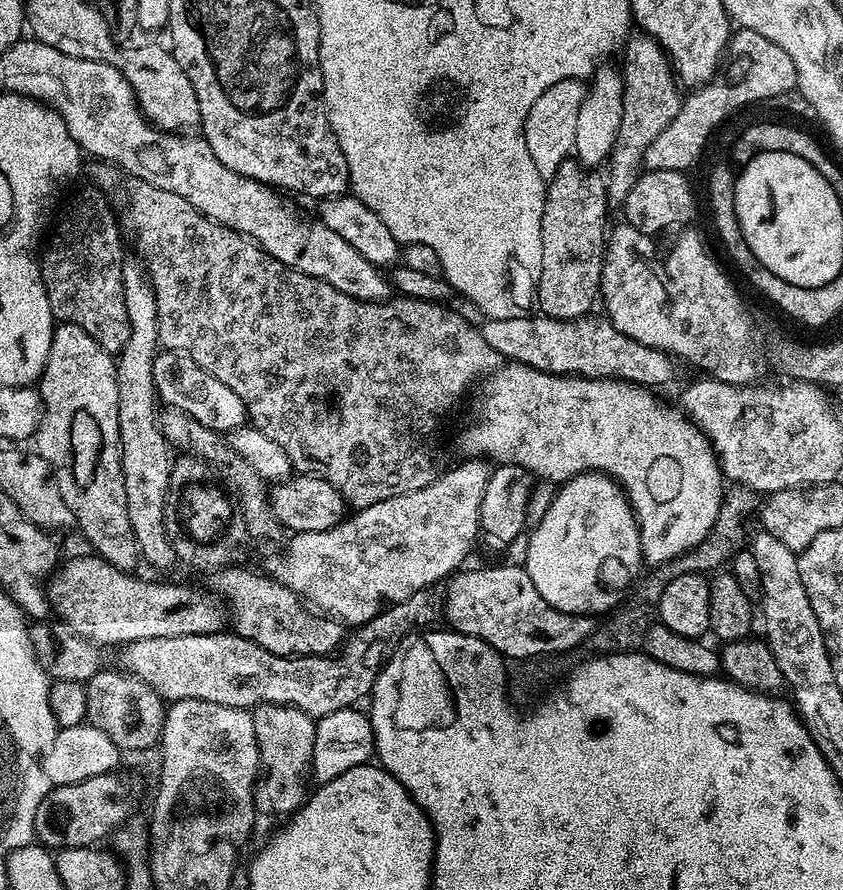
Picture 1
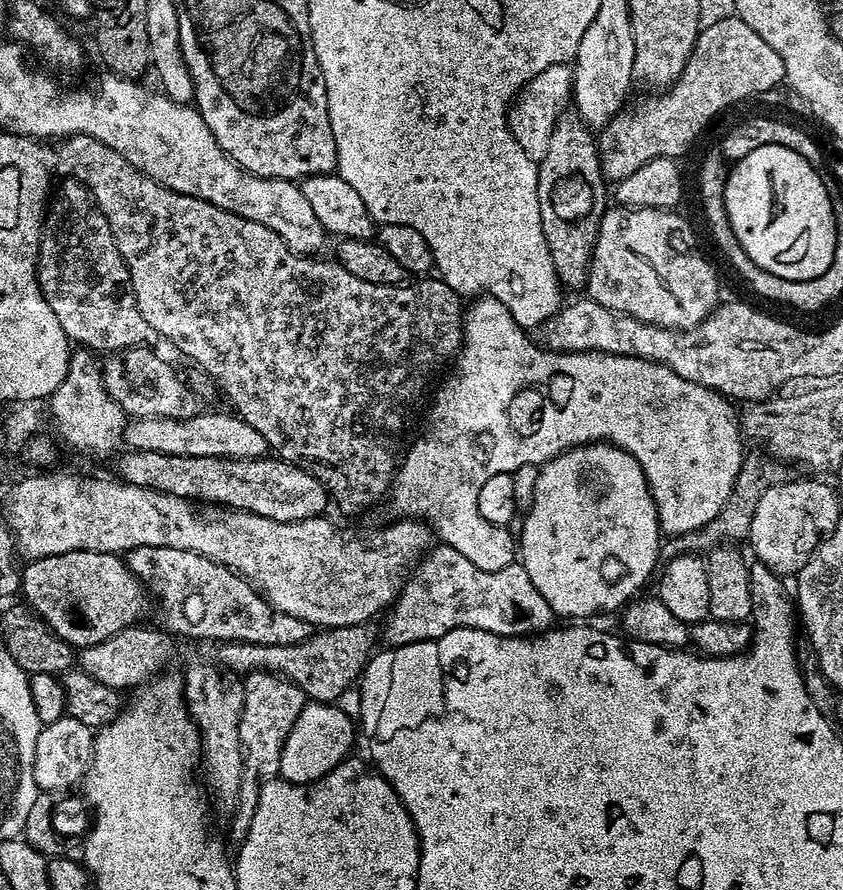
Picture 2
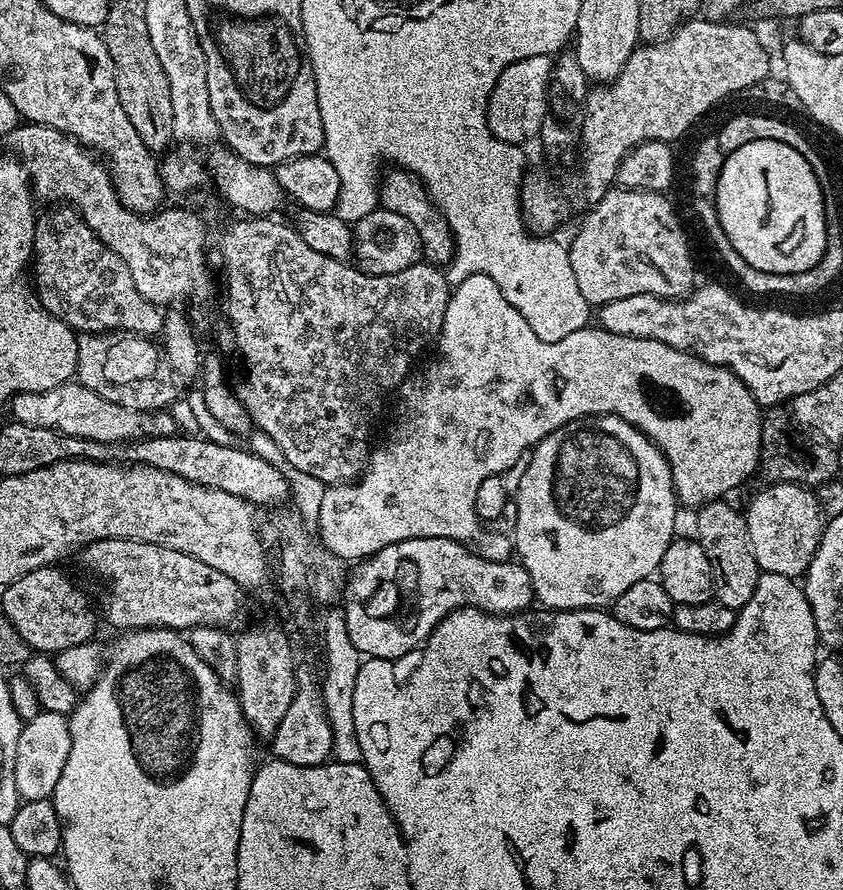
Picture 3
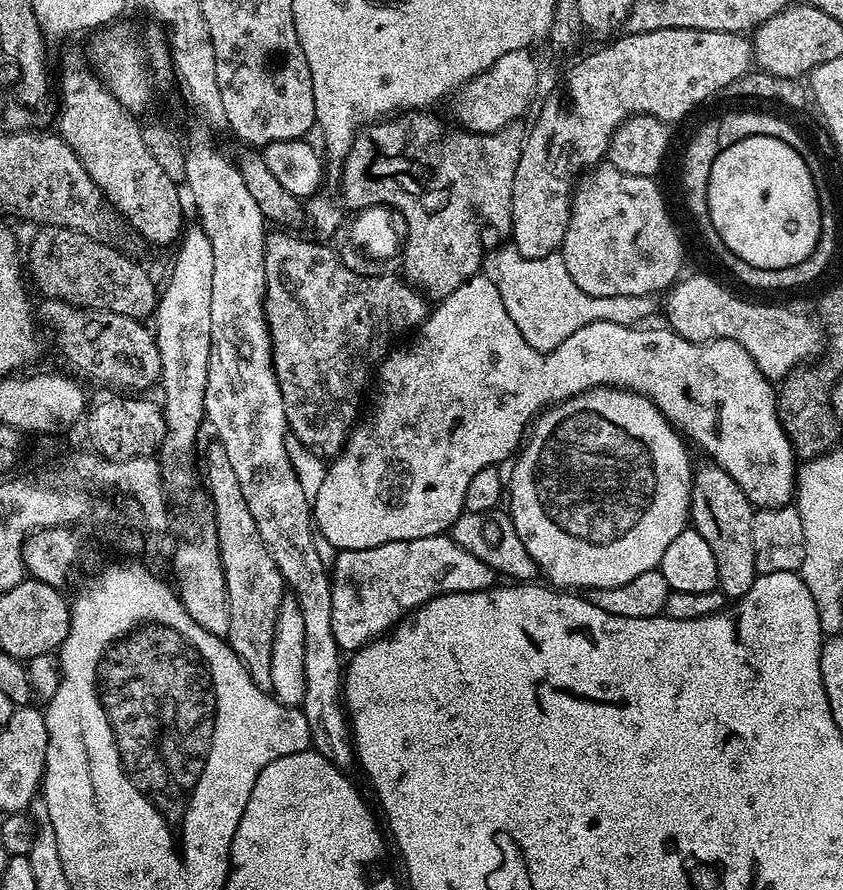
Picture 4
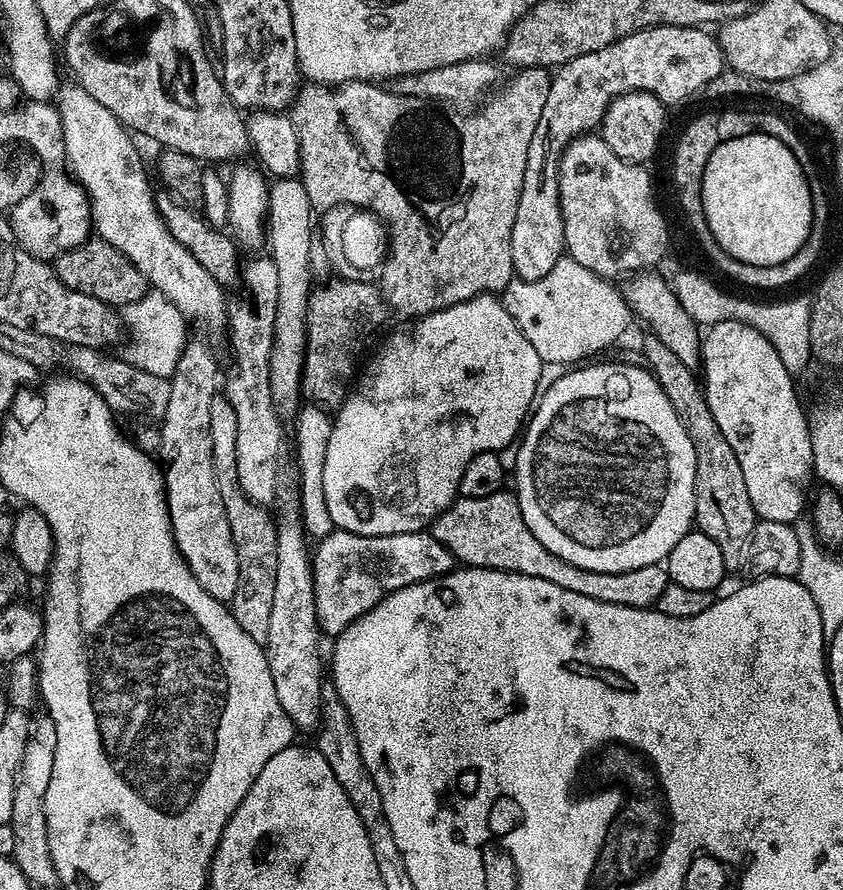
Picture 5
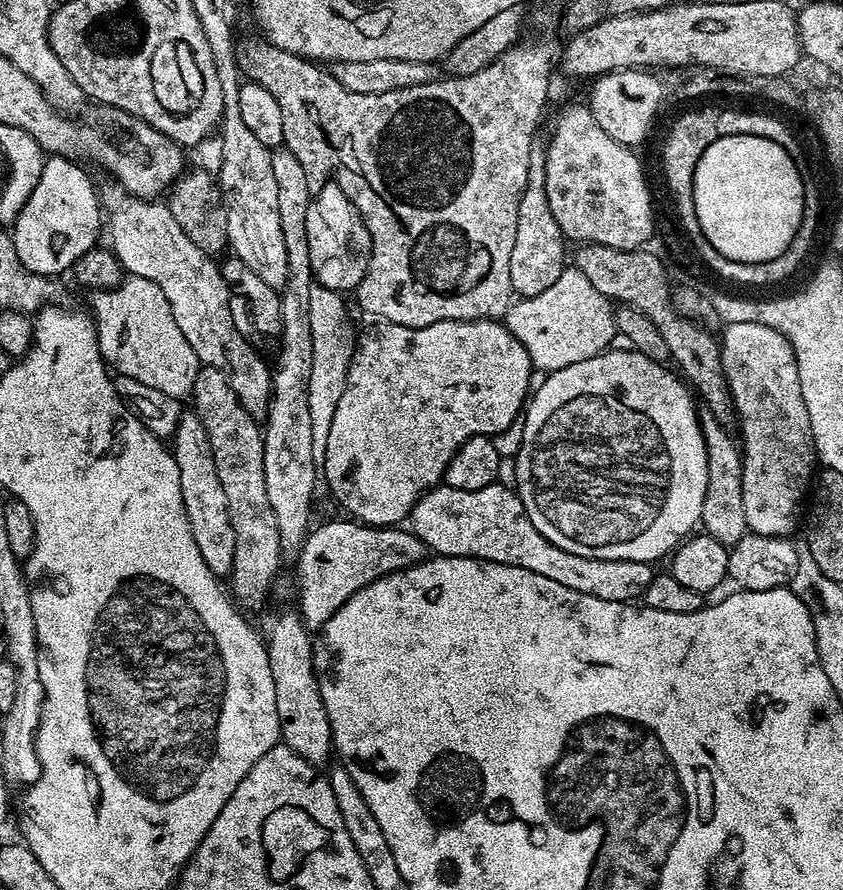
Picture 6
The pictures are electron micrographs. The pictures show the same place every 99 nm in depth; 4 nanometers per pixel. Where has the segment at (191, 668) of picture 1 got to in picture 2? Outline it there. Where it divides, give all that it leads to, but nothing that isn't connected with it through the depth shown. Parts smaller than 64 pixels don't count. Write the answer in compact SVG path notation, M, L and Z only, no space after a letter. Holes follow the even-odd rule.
M371 623L326 628L309 635L301 644L290 646L266 646L265 644L238 644L228 642L223 645L220 660L232 672L275 672L277 677L296 684L312 702L336 702L348 687L355 685L364 674L374 649L377 647L378 632ZM133 626L124 628L118 634L106 638L102 642L92 644L88 648L79 649L79 671L89 675L102 686L110 686L117 690L135 689L137 686L151 681L152 676L172 656L173 637L163 630L155 632L152 628Z

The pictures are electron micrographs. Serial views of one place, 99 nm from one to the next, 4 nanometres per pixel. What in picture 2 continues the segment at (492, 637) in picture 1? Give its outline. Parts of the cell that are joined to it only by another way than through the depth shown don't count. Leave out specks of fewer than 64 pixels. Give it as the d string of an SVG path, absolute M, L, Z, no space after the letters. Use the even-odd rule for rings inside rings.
M449 544L433 547L426 558L415 565L414 571L405 579L404 587L400 589L387 616L388 621L384 624L384 632L382 628L382 636L383 639L385 636L392 646L437 640L442 638L442 634L455 628L477 628L499 636L531 638L549 631L554 624L552 607L546 602L546 598L542 598L542 594L538 594L538 589L534 587L534 582L530 582L530 574L526 574L523 564L517 562L506 566L506 570L493 572L478 570L474 562L462 558L462 554L458 554L458 550L454 550Z

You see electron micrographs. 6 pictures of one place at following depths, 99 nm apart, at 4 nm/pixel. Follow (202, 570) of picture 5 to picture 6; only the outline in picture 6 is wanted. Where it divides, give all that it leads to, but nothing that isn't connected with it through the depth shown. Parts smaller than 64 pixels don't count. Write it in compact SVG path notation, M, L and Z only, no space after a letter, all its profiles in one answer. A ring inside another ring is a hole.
M192 410L183 411L177 429L172 437L172 453L179 466L179 482L182 485L183 505L186 506L191 533L198 543L202 558L218 578L227 577L234 560L234 528L230 522L229 504L226 490L219 481L218 470L214 465L213 450L209 435L202 426L201 418Z

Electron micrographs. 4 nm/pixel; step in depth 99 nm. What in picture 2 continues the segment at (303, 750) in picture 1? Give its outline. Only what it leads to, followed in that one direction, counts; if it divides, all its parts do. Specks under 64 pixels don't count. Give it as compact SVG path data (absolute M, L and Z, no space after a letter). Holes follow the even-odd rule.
M250 672L243 677L243 680L244 705L238 734L240 751L244 754L244 773L234 800L237 802L236 816L241 820L241 825L247 826L252 821L261 784L273 779L279 773L276 771L280 768L280 760L285 759L284 743L294 722L298 722L298 714L302 714L306 697L304 691L296 684L290 684L285 679L279 681L275 672Z

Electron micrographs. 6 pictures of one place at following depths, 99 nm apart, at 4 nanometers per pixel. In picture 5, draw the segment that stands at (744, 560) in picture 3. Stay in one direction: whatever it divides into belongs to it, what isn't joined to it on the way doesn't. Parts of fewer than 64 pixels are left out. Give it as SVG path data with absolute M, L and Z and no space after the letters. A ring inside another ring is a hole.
M648 334L644 340L644 360L643 363L658 382L658 386L662 386L662 394L670 398L670 406L674 406L694 446L695 527L718 545L725 569L732 570L739 564L741 567L748 550L748 539L752 537L758 519L754 506L750 502L750 494L746 494L746 478L742 478L742 466L738 466L738 458L734 454L734 449L730 447L730 442L722 438L722 430L718 430L718 422L714 422L714 414L710 414L697 373L691 368L682 366L682 361L655 334Z

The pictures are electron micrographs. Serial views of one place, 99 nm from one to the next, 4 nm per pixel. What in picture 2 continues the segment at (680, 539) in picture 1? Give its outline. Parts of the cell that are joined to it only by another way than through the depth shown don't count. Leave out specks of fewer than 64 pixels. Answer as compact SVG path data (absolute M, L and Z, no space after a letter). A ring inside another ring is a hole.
M481 295L469 304L472 305L469 308L467 305L466 311L463 313L464 342L454 357L454 363L451 365L452 373L437 386L436 393L432 396L432 405L428 408L428 417L424 420L424 433L408 449L406 449L407 447L403 449L402 459L392 477L390 501L392 500L392 508L396 511L397 517L415 518L427 524L440 544L449 544L454 550L458 550L458 554L462 554L462 558L467 558L469 562L474 562L474 566L478 566L478 570L490 570L491 572L506 570L506 566L517 563L517 537L515 535L504 536L508 534L494 534L492 524L486 522L486 518L482 518L482 514L478 514L478 490L482 490L482 485L490 478L494 478L494 474L503 472L516 474L519 473L519 468L524 468L527 464L533 464L533 466L546 464L570 448L593 442L611 442L617 448L629 452L638 462L638 466L642 466L644 477L658 510L660 531L665 537L681 536L687 532L704 528L718 514L718 510L722 510L722 506L734 486L734 478L738 478L738 470L746 455L738 412L737 409L732 409L733 401L729 397L723 396L721 392L715 392L713 388L702 386L698 382L690 382L686 378L674 374L674 370L670 370L665 364L659 364L653 360L643 360L633 356L615 356L605 352L554 352L544 346L539 348L528 337L531 335L525 329L520 328L518 322L514 322L510 310L506 310L506 306L502 306L492 296Z

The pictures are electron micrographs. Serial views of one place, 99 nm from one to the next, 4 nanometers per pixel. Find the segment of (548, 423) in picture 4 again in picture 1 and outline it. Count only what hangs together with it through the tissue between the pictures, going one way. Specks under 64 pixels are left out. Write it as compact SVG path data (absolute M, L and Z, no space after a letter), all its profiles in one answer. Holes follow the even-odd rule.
M582 472L573 480L565 480L557 492L560 493L549 502L536 529L535 524L531 529L532 537L531 532L527 537L528 553L522 559L523 567L527 568L530 582L534 582L538 594L542 594L550 606L579 616L611 613L621 603L620 592L627 593L641 575L644 559L640 549L640 528L636 524L636 513L628 503L628 495L603 472Z

